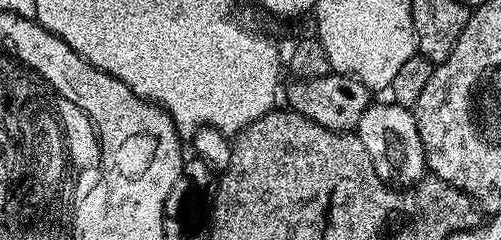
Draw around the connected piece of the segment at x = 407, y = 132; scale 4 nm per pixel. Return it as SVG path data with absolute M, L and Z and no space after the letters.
M390 100L385 103L374 102L366 108L356 135L364 143L373 168L383 181L398 188L409 187L418 183L426 172L423 143L420 142L413 111Z

